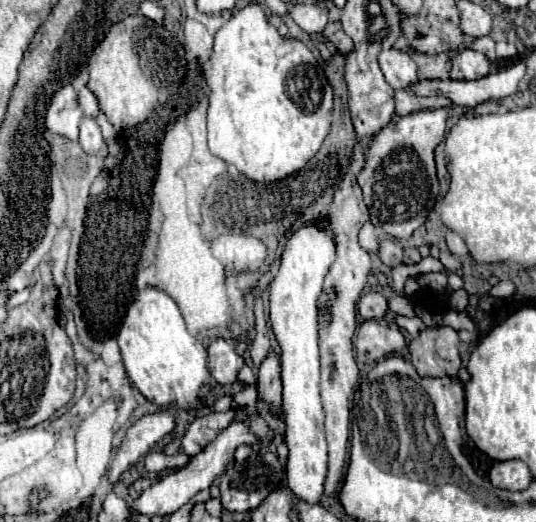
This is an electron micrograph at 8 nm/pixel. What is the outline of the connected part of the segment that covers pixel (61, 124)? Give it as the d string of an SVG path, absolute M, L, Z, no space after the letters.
M70 83L54 91L44 119L46 129L50 133L56 133L68 139L78 139L78 125L82 117L84 117L82 109L78 107L78 99Z

